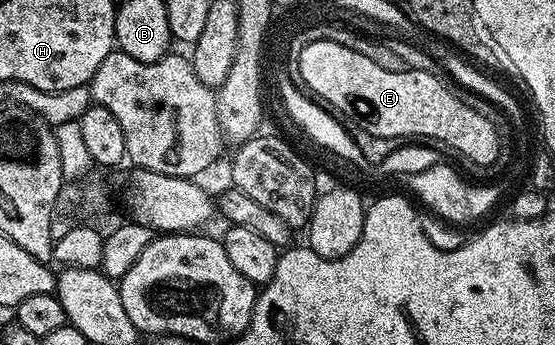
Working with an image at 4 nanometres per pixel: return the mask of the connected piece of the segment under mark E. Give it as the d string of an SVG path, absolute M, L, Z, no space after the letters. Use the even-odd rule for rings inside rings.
M333 41L310 43L310 47L306 47L298 58L298 65L301 77L299 80L313 98L326 99L341 118L353 121L371 135L406 135L409 139L423 139L428 143L441 141L480 167L487 167L498 157L497 134L479 114L479 109L465 102L459 92L451 93L446 86L440 85L434 74L427 73L424 69L405 67L402 71L386 71L386 67L378 67L374 59L366 59L366 55L358 55L358 51L350 51L350 47L342 47L342 43Z

